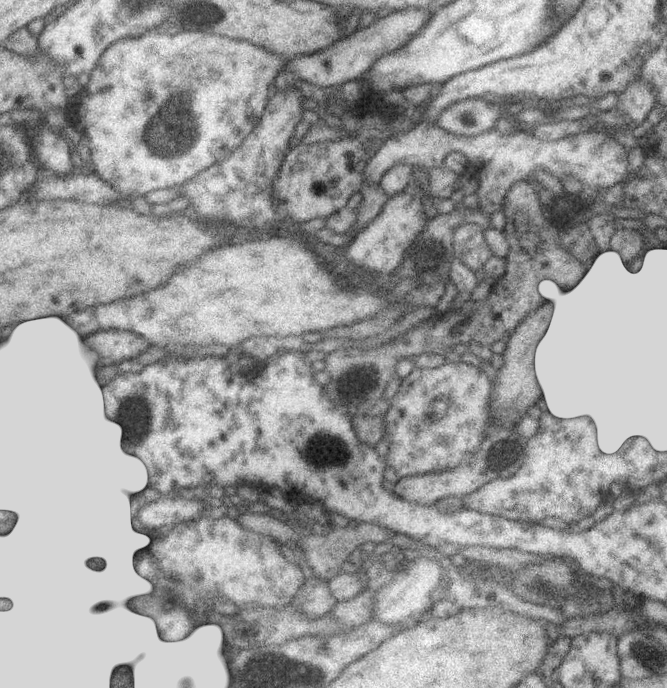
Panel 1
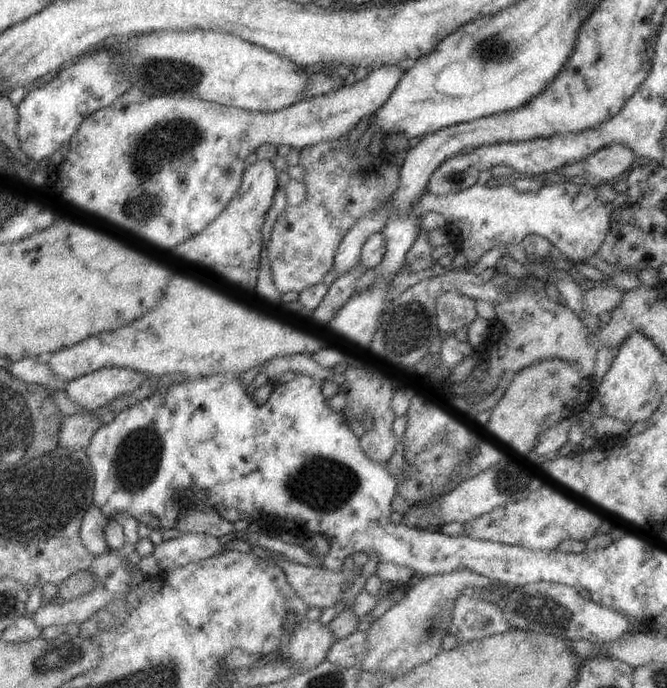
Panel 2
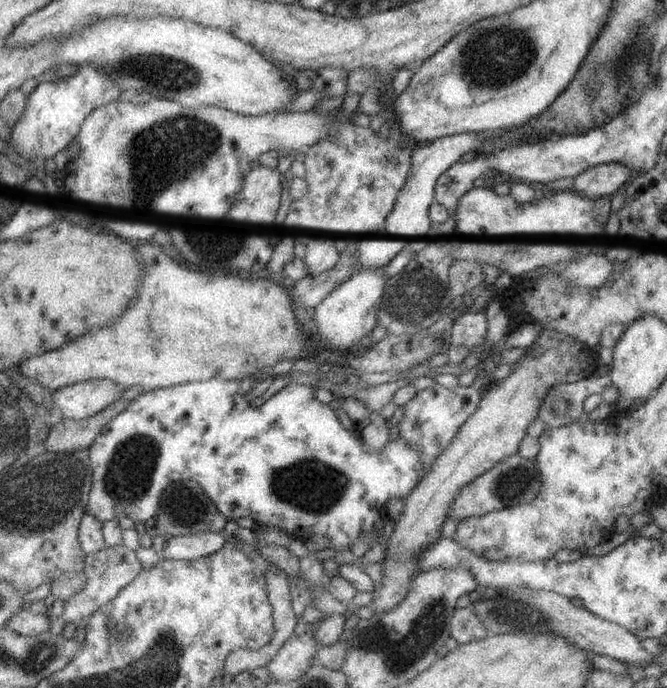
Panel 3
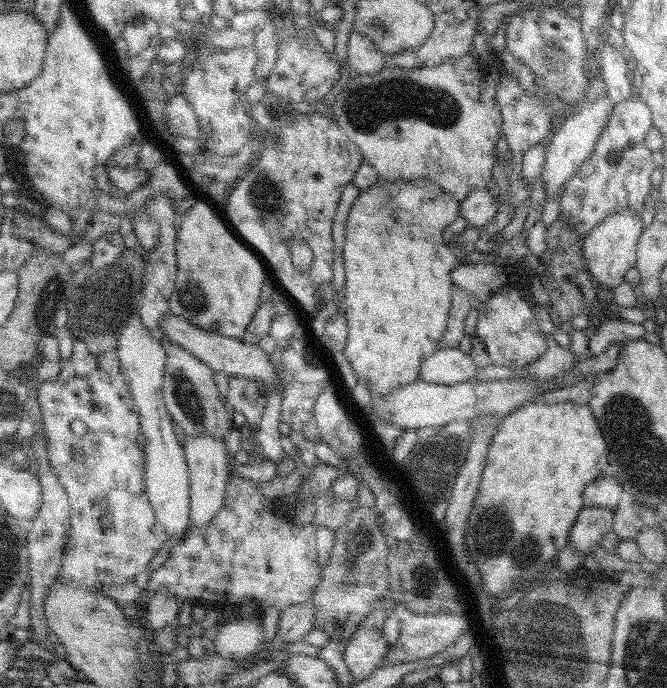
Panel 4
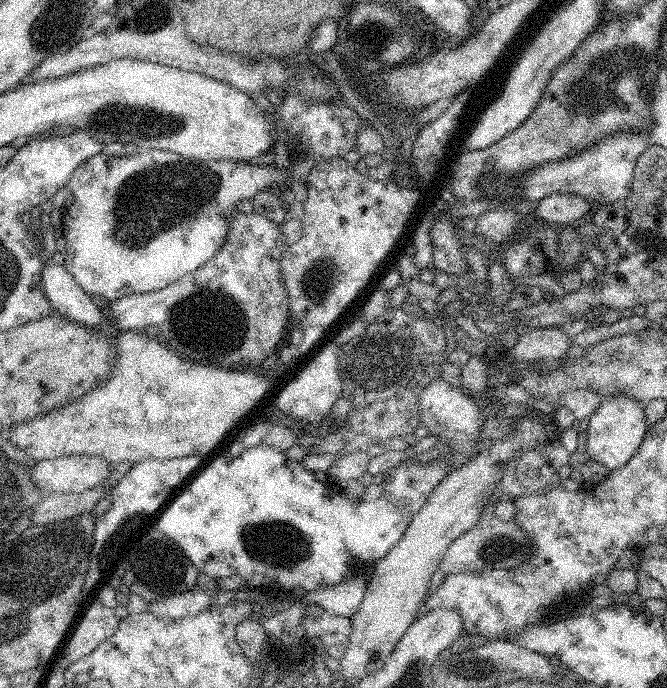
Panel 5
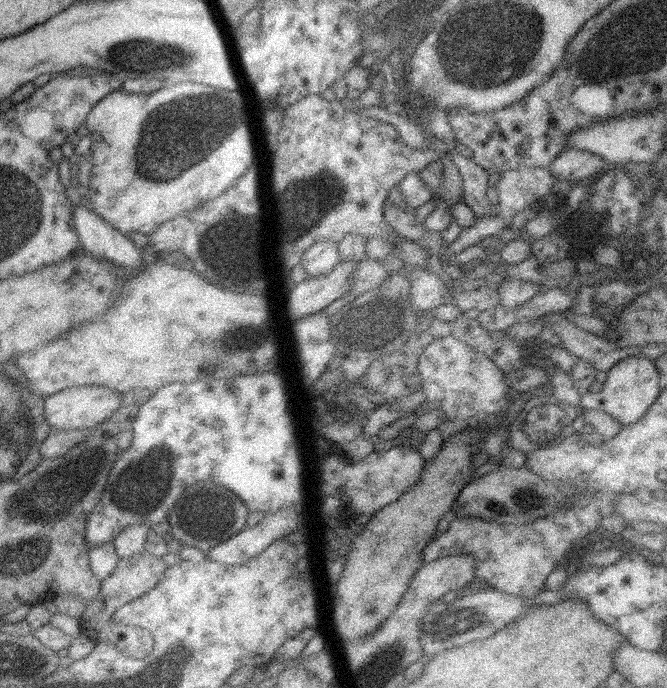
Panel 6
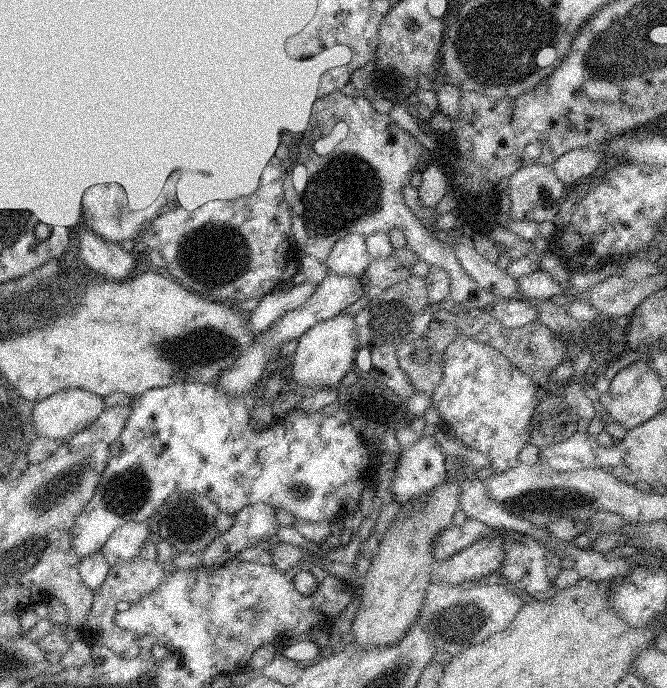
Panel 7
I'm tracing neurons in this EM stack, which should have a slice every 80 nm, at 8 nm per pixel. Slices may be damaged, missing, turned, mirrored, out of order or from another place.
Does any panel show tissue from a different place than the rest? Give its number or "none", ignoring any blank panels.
4

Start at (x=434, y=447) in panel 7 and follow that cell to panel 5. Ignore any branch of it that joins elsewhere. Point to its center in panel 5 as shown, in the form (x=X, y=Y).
(x=266, y=519)

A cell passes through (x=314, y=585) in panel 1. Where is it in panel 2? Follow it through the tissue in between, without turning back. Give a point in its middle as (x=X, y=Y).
(x=309, y=645)

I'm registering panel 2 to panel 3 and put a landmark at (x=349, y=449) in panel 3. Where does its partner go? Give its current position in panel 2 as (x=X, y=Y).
(x=357, y=446)

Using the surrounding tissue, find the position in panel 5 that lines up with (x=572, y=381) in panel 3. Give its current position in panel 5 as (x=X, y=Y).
(x=545, y=447)

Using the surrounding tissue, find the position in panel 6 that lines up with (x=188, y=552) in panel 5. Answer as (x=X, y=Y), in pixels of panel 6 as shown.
(x=240, y=496)

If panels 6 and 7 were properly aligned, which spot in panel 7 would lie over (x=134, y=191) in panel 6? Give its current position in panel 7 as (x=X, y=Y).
(x=117, y=195)

